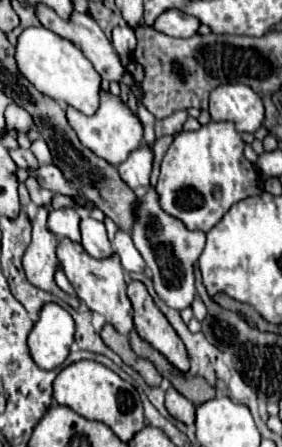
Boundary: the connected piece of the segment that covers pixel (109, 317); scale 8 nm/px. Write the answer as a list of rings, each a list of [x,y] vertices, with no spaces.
[[[61,239],[57,245],[57,259],[69,283],[73,285],[77,297],[81,299],[81,303],[85,303],[91,311],[101,313],[105,321],[113,325],[121,335],[129,335],[129,331],[133,329],[133,311],[131,311],[131,301],[127,297],[127,287],[123,281],[123,267],[119,263],[117,253],[105,259],[95,259],[85,253],[81,243]]]

